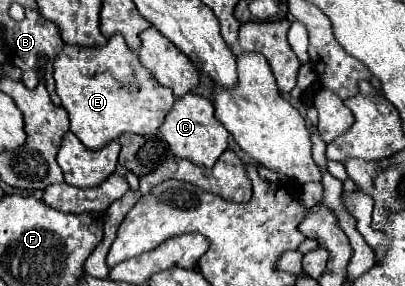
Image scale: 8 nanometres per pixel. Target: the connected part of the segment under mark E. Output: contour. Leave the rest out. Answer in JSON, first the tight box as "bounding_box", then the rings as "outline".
{"bounding_box":[53,34,175,150],"outline":[[[113,34],[105,46],[95,48],[63,44],[53,68],[57,94],[71,120],[71,132],[89,150],[99,150],[127,132],[155,136],[175,102],[171,88],[159,84],[157,78],[139,64],[139,56],[129,50],[121,34]]]}

